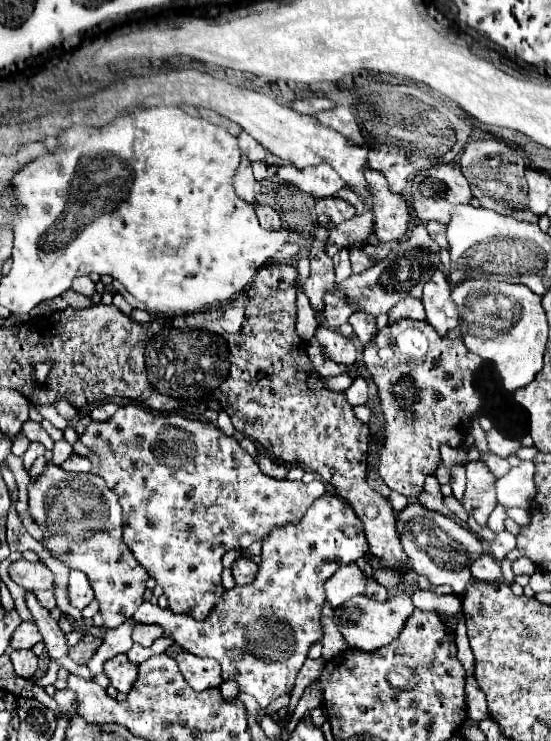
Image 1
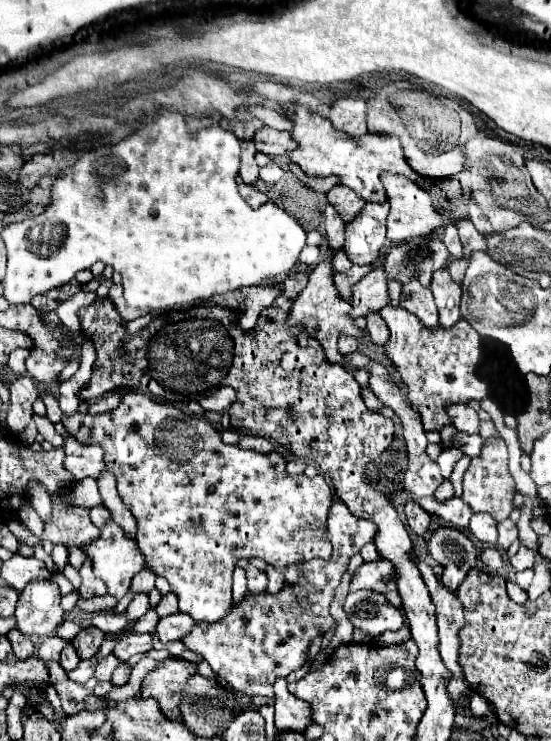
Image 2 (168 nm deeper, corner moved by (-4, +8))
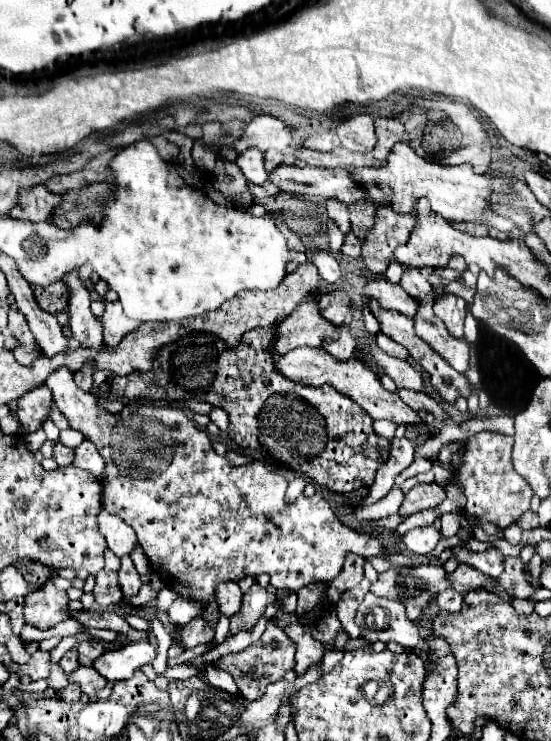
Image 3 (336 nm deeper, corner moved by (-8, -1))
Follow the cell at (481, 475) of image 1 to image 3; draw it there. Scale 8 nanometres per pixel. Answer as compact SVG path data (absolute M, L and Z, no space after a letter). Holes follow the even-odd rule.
M482 431L472 441L466 441L466 453L458 467L458 481L466 493L466 513L480 521L492 521L500 529L516 523L516 519L530 509L532 489L512 467L512 443L508 435Z

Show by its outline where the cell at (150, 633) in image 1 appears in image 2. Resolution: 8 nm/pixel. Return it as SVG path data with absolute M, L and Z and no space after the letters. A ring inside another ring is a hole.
M172 614L172 616L164 616L158 620L156 626L156 634L160 636L162 642L172 642L172 640L180 640L184 634L188 634L192 630L196 622L188 616L188 614Z

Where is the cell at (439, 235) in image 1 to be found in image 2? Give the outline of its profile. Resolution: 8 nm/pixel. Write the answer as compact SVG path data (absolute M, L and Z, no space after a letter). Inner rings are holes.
M448 224L442 232L442 242L446 244L448 252L454 256L454 258L462 258L462 244L460 244L460 236L458 236L458 230Z

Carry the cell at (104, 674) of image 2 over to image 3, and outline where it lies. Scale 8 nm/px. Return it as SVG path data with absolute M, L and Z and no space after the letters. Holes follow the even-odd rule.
M80 667L68 679L70 679L70 683L80 683L82 691L88 697L94 697L94 693L98 693L100 689L104 689L108 685L108 681L94 667Z

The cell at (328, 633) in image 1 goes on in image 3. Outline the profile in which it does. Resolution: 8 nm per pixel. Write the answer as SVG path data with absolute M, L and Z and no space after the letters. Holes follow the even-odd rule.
M360 583L358 587L346 591L344 595L340 595L340 601L336 605L336 613L338 613L338 619L342 623L342 627L346 629L346 633L352 637L352 639L358 639L360 637L360 629L356 627L354 623L354 615L356 615L356 609L358 605L362 603L364 595L368 591L368 583Z

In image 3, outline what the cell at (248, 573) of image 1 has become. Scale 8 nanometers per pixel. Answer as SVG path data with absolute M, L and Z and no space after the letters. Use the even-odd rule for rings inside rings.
M254 583L246 593L244 593L244 603L242 609L232 617L230 621L230 633L234 635L240 629L252 629L254 623L264 615L264 609L274 603L276 597L266 591L266 587Z

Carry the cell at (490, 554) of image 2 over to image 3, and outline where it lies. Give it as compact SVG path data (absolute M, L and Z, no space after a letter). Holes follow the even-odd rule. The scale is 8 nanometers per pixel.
M454 547L452 549L454 555L462 561L462 563L468 563L468 565L474 565L478 571L490 575L490 577L498 577L504 569L504 563L502 563L502 553L498 549L486 549L482 553L474 553L470 549L460 549L460 547Z

